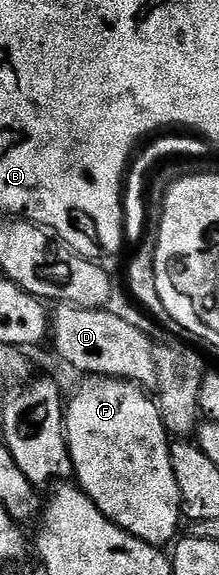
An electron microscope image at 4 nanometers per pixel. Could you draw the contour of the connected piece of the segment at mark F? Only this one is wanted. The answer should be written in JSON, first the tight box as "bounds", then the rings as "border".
{"bounds":[64,375,183,546],"border":[[[90,375],[83,381],[86,382],[79,387],[78,394],[71,401],[69,398],[64,409],[66,442],[77,484],[92,499],[92,503],[96,503],[98,510],[124,531],[136,535],[141,541],[147,541],[149,545],[169,546],[179,536],[178,521],[183,520],[182,500],[176,475],[172,471],[172,438],[162,422],[157,400],[151,394],[149,397],[146,394],[149,392],[143,386],[133,381],[122,381],[119,377]]]}

